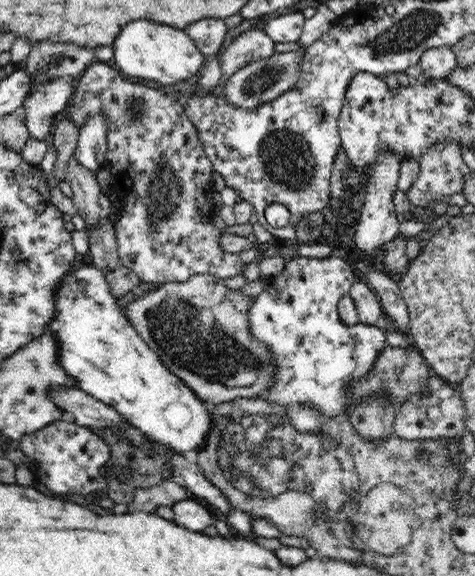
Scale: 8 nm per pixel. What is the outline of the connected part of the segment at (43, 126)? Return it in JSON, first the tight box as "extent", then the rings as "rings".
{"extent":[21,77,74,141],"rings":[[[60,77],[38,85],[34,94],[27,96],[21,113],[30,138],[49,141],[56,119],[66,113],[74,89],[70,78]]]}

